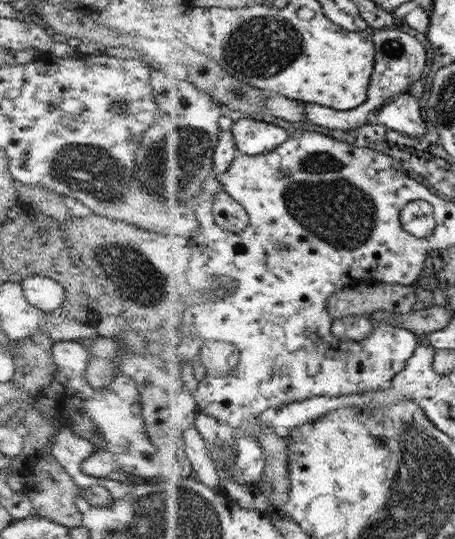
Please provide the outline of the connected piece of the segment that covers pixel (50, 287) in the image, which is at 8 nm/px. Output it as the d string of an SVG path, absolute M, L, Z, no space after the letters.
M27 275L21 284L25 299L35 309L45 314L62 309L65 290L59 282L43 275Z

